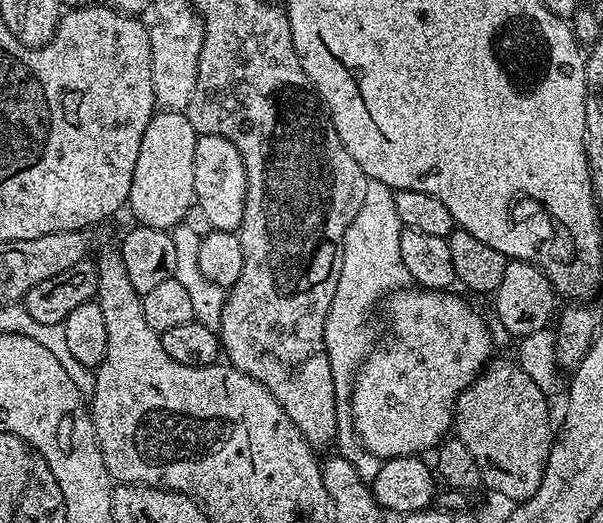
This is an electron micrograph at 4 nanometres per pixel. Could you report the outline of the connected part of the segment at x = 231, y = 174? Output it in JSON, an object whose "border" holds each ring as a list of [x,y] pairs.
{"border":[[[201,135],[194,160],[194,200],[202,208],[211,230],[233,233],[242,225],[246,202],[246,168],[240,151],[228,139]]]}

